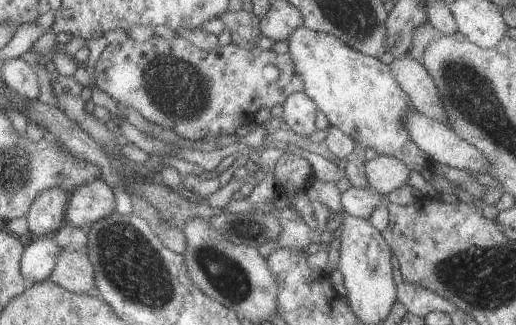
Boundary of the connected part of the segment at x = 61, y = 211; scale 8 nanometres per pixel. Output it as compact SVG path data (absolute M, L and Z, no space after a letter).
M62 188L43 191L27 215L29 231L34 238L50 237L66 223L70 196Z

